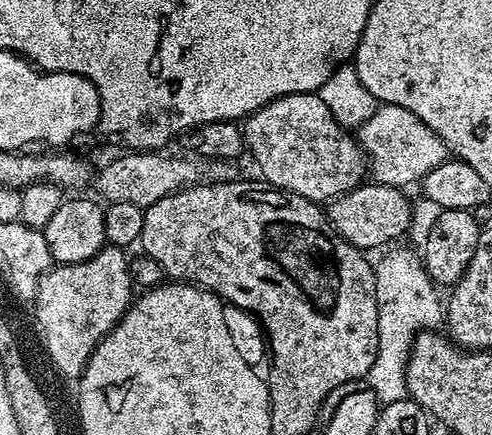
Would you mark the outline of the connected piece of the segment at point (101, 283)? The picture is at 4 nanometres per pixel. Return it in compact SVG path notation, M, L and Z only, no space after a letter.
M104 246L94 257L90 257L81 263L61 263L53 266L51 271L38 281L34 308L36 307L35 331L44 331L46 346L50 349L50 355L54 357L54 365L62 369L66 377L78 377L88 364L88 359L107 335L116 327L116 323L127 313L134 302L134 284L128 265L130 262L125 248Z

